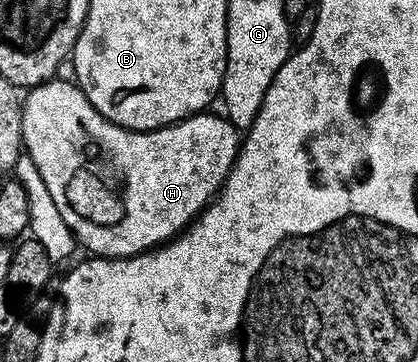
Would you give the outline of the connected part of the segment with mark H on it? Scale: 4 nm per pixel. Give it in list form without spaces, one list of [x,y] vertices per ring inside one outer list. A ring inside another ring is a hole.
[[[58,81],[41,82],[39,86],[33,87],[25,95],[22,104],[22,144],[25,153],[30,154],[36,168],[39,169],[40,179],[44,180],[44,184],[47,185],[48,193],[52,196],[52,201],[56,204],[56,209],[60,212],[67,228],[77,239],[77,245],[82,248],[87,246],[91,255],[100,258],[130,258],[133,254],[142,254],[146,250],[161,247],[170,239],[178,237],[214,201],[218,191],[222,189],[222,185],[226,182],[228,172],[238,155],[240,132],[237,128],[234,127],[229,118],[221,113],[218,113],[218,115],[203,112],[192,114],[189,118],[182,119],[181,122],[173,122],[171,126],[161,126],[159,130],[126,130],[123,126],[117,126],[115,122],[106,119],[91,104],[84,91],[73,81]]]

